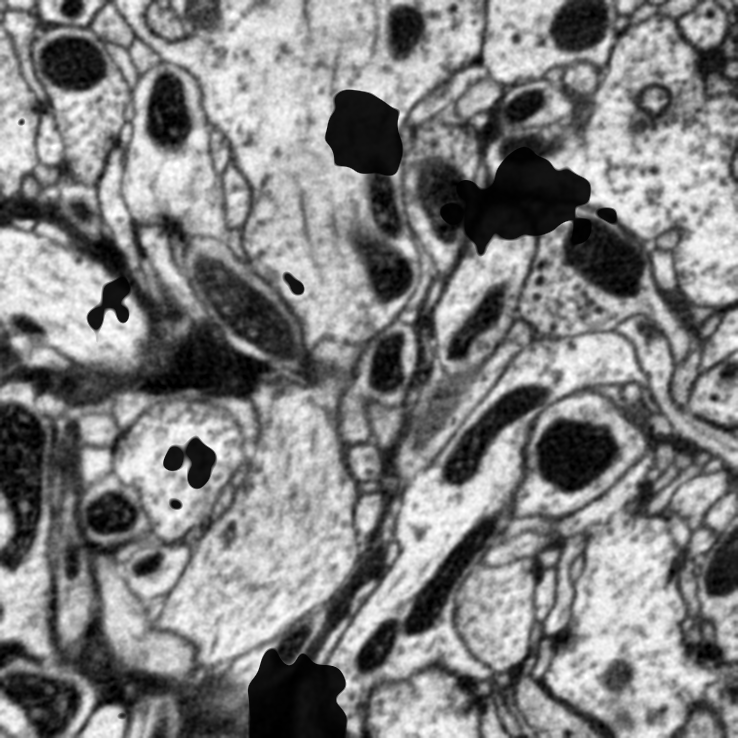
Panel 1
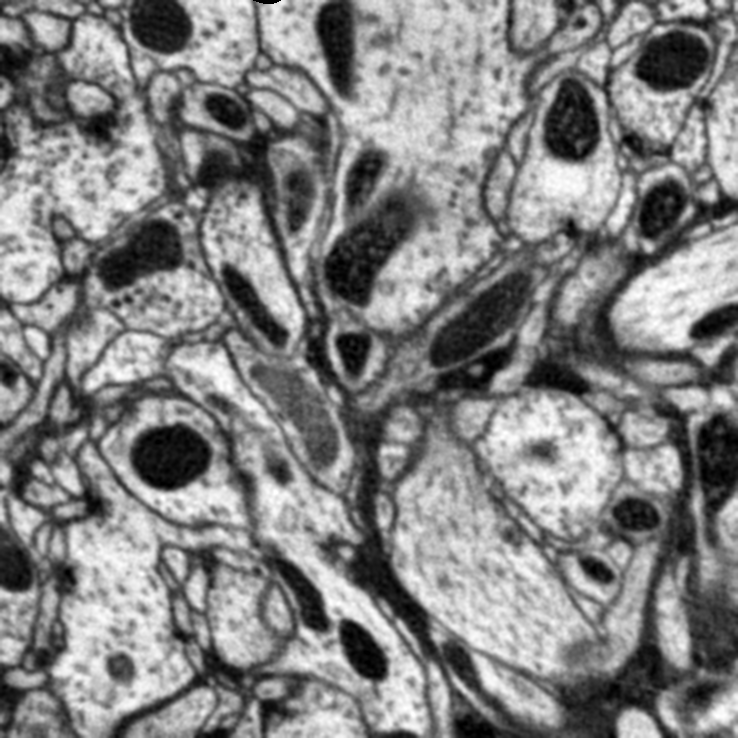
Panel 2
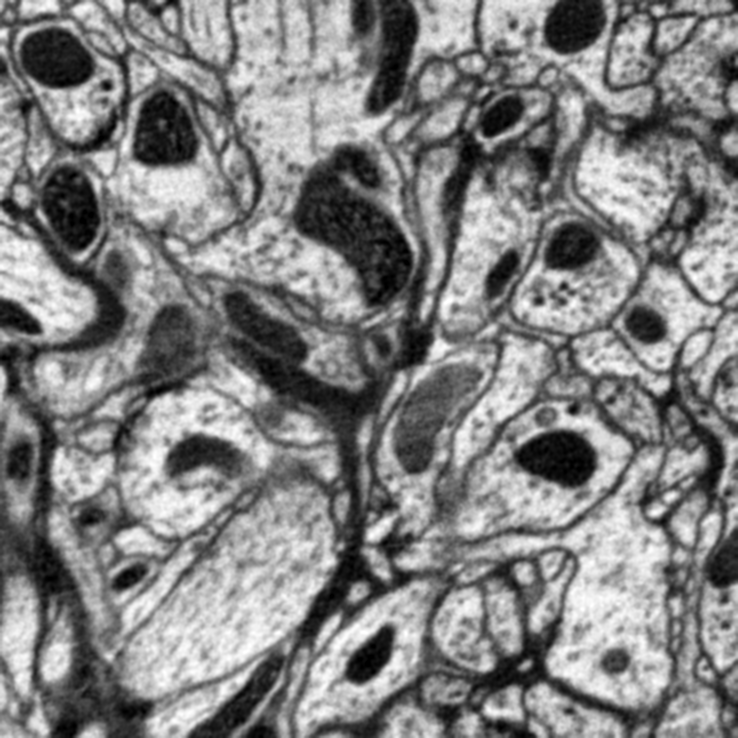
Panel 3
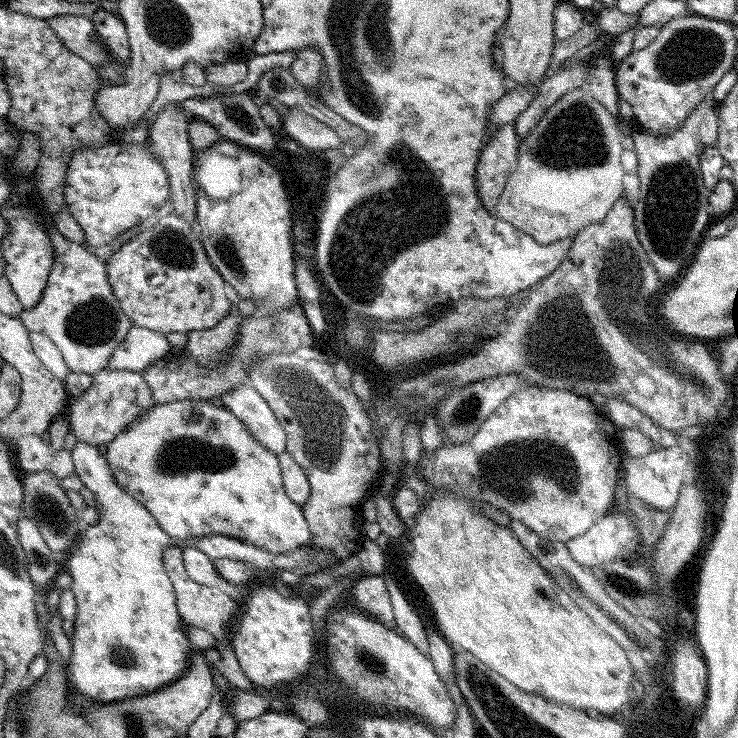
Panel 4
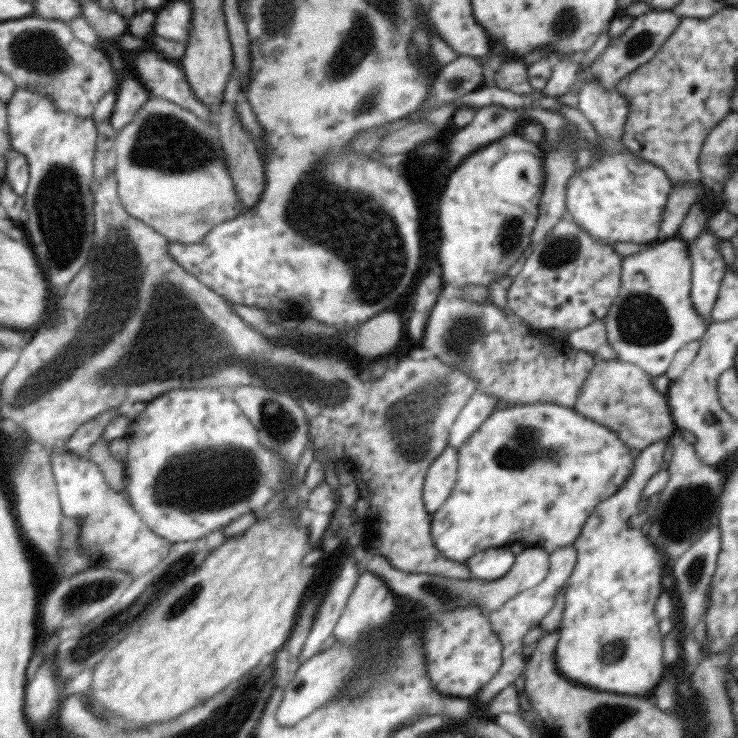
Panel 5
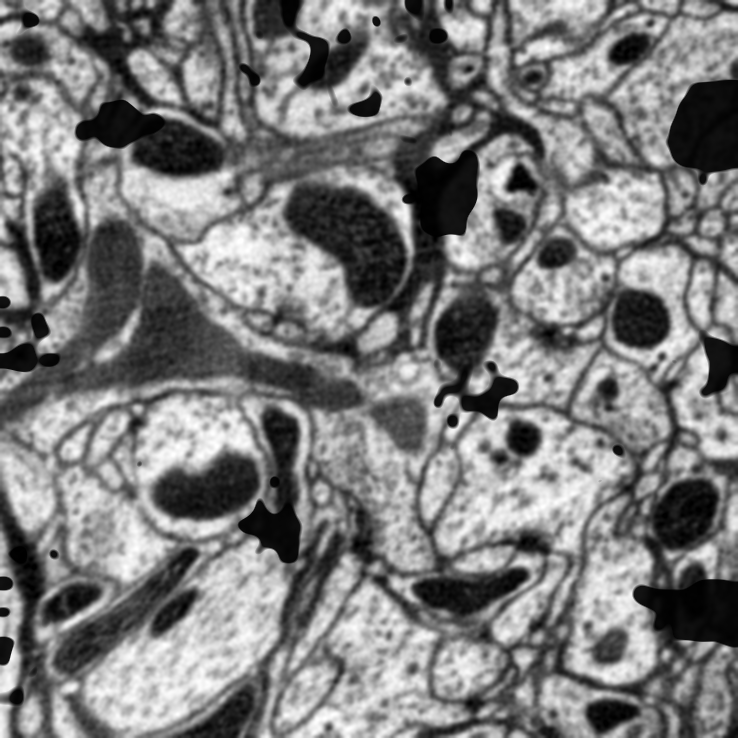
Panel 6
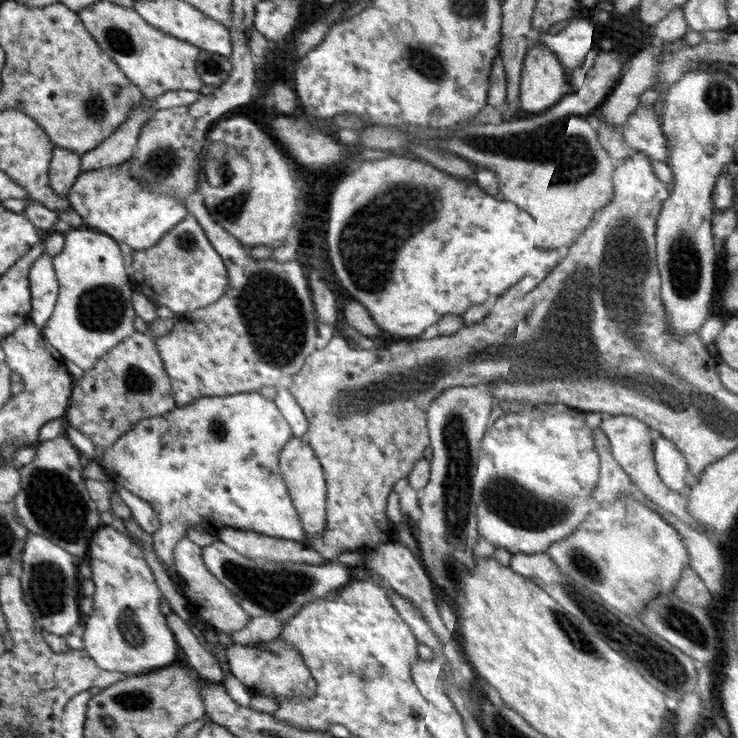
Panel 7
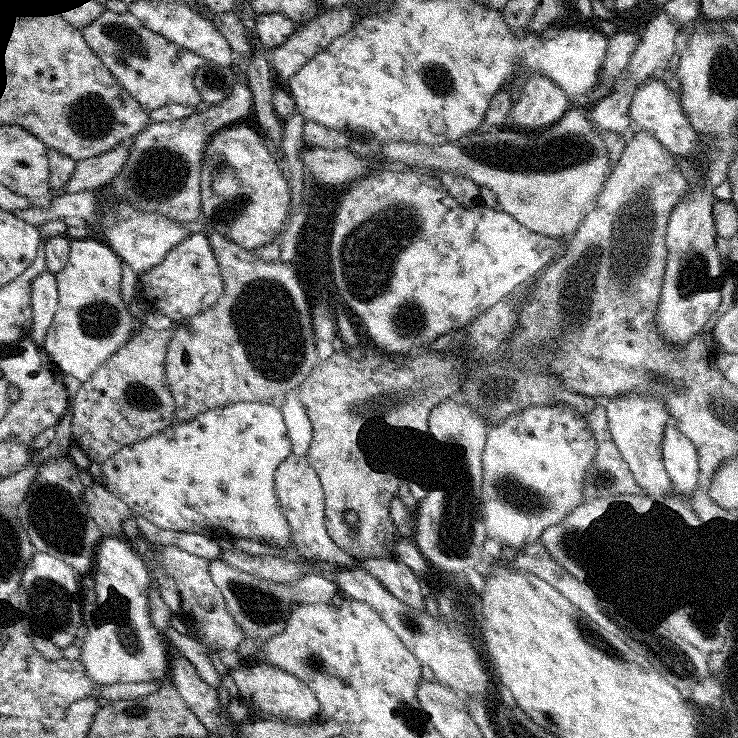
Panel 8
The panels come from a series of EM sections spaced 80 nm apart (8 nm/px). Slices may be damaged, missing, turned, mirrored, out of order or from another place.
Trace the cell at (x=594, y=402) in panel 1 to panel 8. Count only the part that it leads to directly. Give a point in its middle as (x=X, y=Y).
(x=213, y=476)

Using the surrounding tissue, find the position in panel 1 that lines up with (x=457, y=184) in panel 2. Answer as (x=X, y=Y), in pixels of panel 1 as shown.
(x=280, y=184)

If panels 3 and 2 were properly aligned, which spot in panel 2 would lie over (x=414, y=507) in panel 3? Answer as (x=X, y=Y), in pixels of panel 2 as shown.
(x=323, y=507)

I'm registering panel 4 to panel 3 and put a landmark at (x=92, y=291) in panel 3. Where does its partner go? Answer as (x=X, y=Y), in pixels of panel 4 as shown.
(x=645, y=291)

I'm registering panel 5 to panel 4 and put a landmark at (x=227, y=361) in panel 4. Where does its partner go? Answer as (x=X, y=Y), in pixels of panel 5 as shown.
(x=510, y=361)

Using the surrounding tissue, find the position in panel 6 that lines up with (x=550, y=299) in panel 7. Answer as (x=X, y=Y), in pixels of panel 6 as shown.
(x=184, y=288)

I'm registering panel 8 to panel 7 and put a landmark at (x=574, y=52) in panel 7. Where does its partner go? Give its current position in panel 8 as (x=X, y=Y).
(x=571, y=63)

